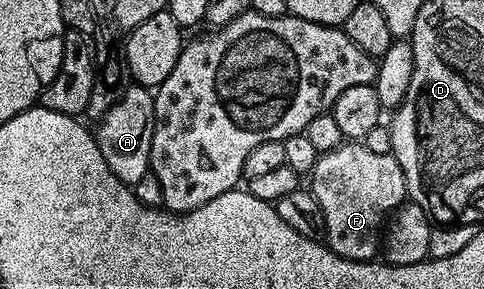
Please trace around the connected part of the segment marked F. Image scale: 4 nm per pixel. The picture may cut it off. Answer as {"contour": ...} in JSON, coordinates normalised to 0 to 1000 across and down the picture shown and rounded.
{"contour":[[[707,495],[696,516],[661,533],[643,602],[643,661],[651,689],[659,689],[659,716],[667,716],[671,758],[669,830],[684,869],[692,869],[709,896],[727,903],[769,903],[781,886],[791,848],[791,796],[812,734],[841,692],[845,651],[833,606],[833,578],[812,547],[810,529],[783,536],[783,522],[767,522],[750,495]]]}

